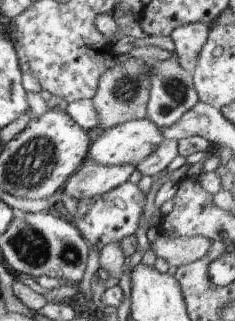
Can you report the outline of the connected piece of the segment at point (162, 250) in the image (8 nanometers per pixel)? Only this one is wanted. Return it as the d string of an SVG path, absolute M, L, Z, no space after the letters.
M156 231L151 235L150 244L156 258L163 258L172 270L210 256L208 253L210 246L212 244L207 237L169 238L169 236L158 235Z

